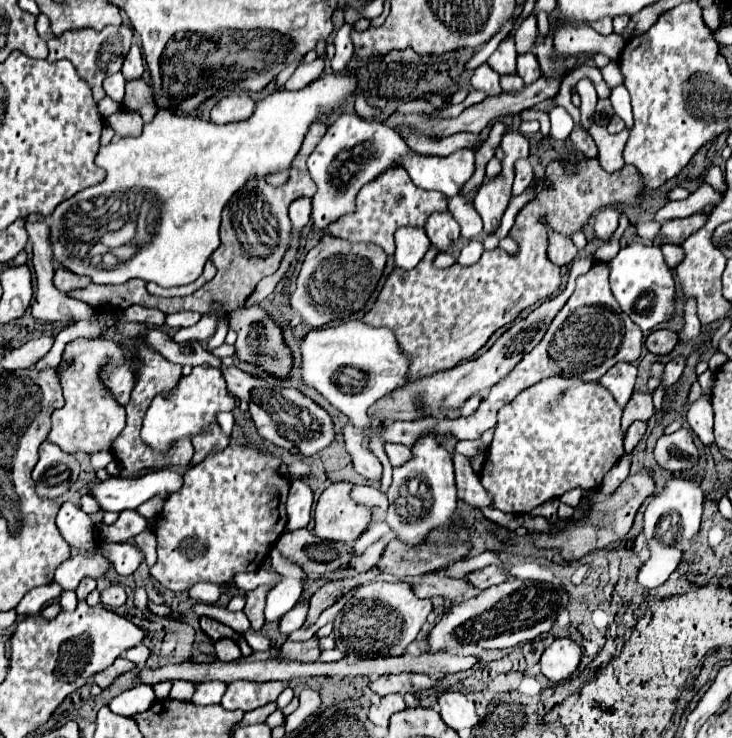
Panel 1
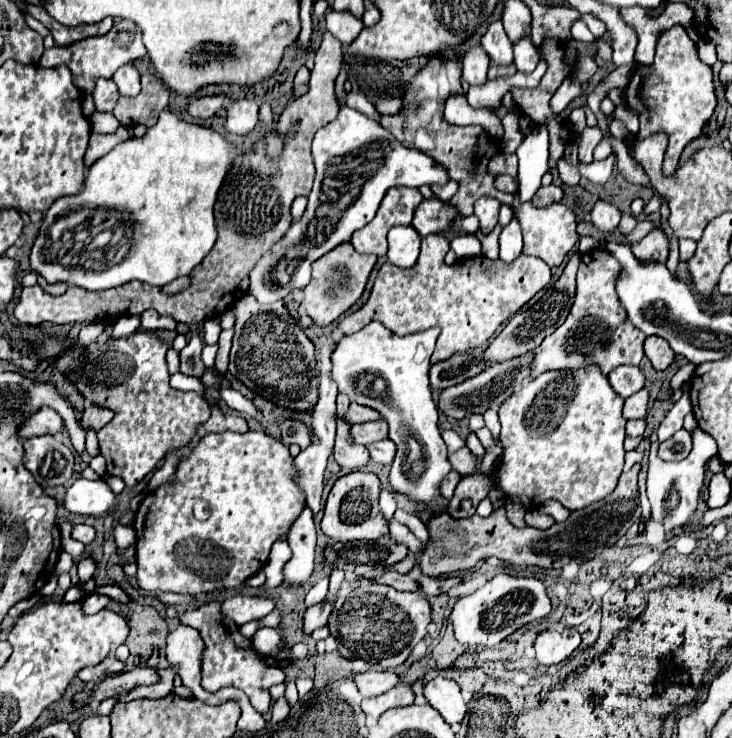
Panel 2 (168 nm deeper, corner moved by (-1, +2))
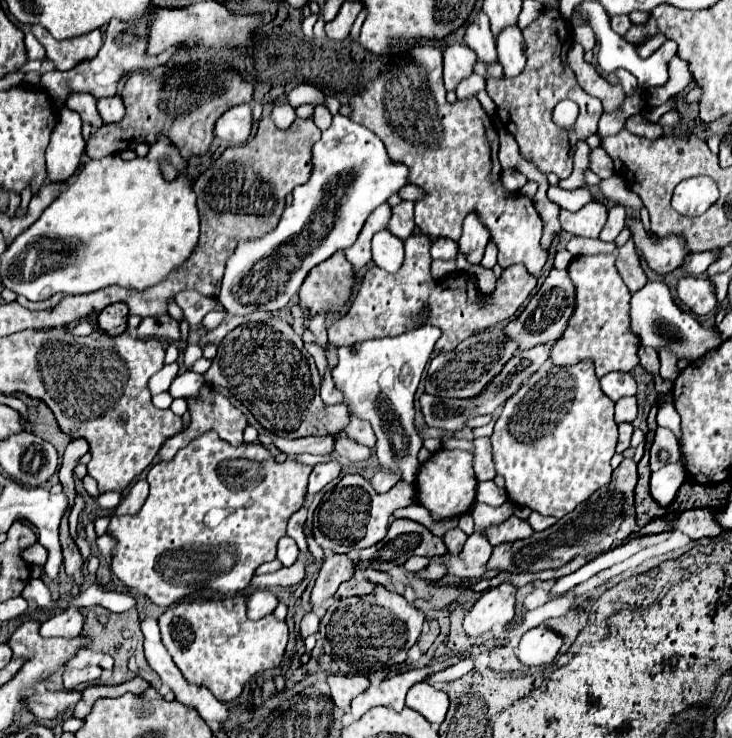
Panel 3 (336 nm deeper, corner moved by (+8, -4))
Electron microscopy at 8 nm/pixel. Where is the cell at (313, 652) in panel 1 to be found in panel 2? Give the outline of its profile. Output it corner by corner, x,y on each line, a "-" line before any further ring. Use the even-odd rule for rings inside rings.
318,603
314,607
310,607
304,615
304,625
302,625
302,633
304,635
312,635
314,629
326,627
328,625
328,617
332,611
332,603

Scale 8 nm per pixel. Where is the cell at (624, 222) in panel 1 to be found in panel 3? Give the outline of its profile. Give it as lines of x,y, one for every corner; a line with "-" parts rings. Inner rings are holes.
675,109
669,111
669,113
665,113
665,115
661,117
661,121
659,121
659,125
665,129
665,133
671,133
677,123
679,123
679,115
677,115

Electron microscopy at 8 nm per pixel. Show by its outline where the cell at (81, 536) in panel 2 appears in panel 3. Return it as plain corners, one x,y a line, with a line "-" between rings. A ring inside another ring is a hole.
35,543
29,549
23,549
21,551
21,559
25,559
25,563
29,563
29,565
45,565
45,561
47,561
45,547

